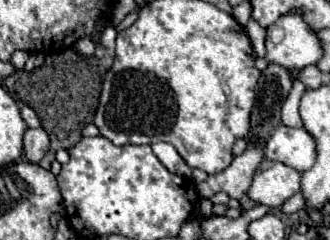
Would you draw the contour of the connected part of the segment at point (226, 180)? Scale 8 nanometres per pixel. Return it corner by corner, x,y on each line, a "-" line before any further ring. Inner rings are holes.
250,142
244,150
244,154
236,156
232,160
232,164
228,166
228,170
222,170
220,174
210,176
206,182
200,182
198,194
202,198
212,198
216,192
224,190
228,196
240,200
246,190
250,188
254,170
258,168
258,164
264,160
264,150
260,148
260,142

